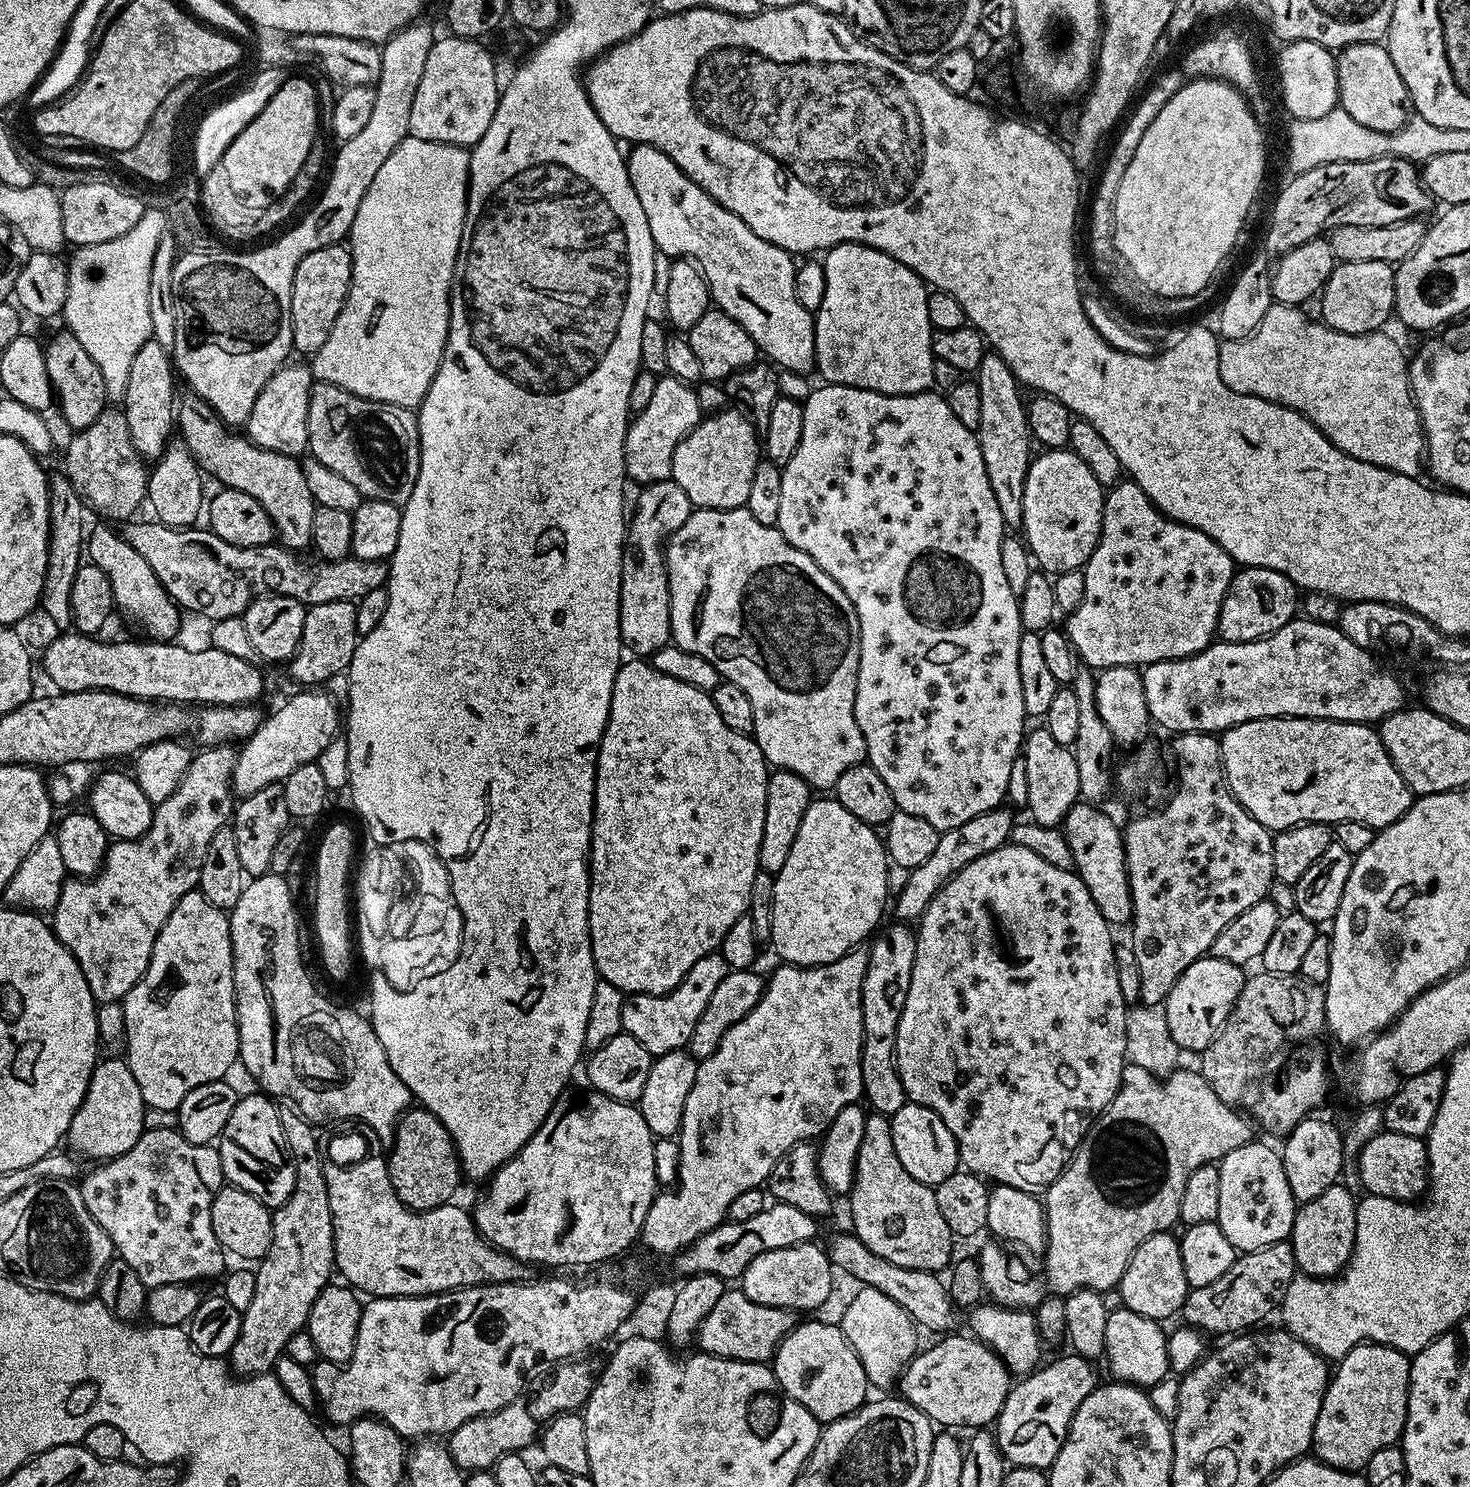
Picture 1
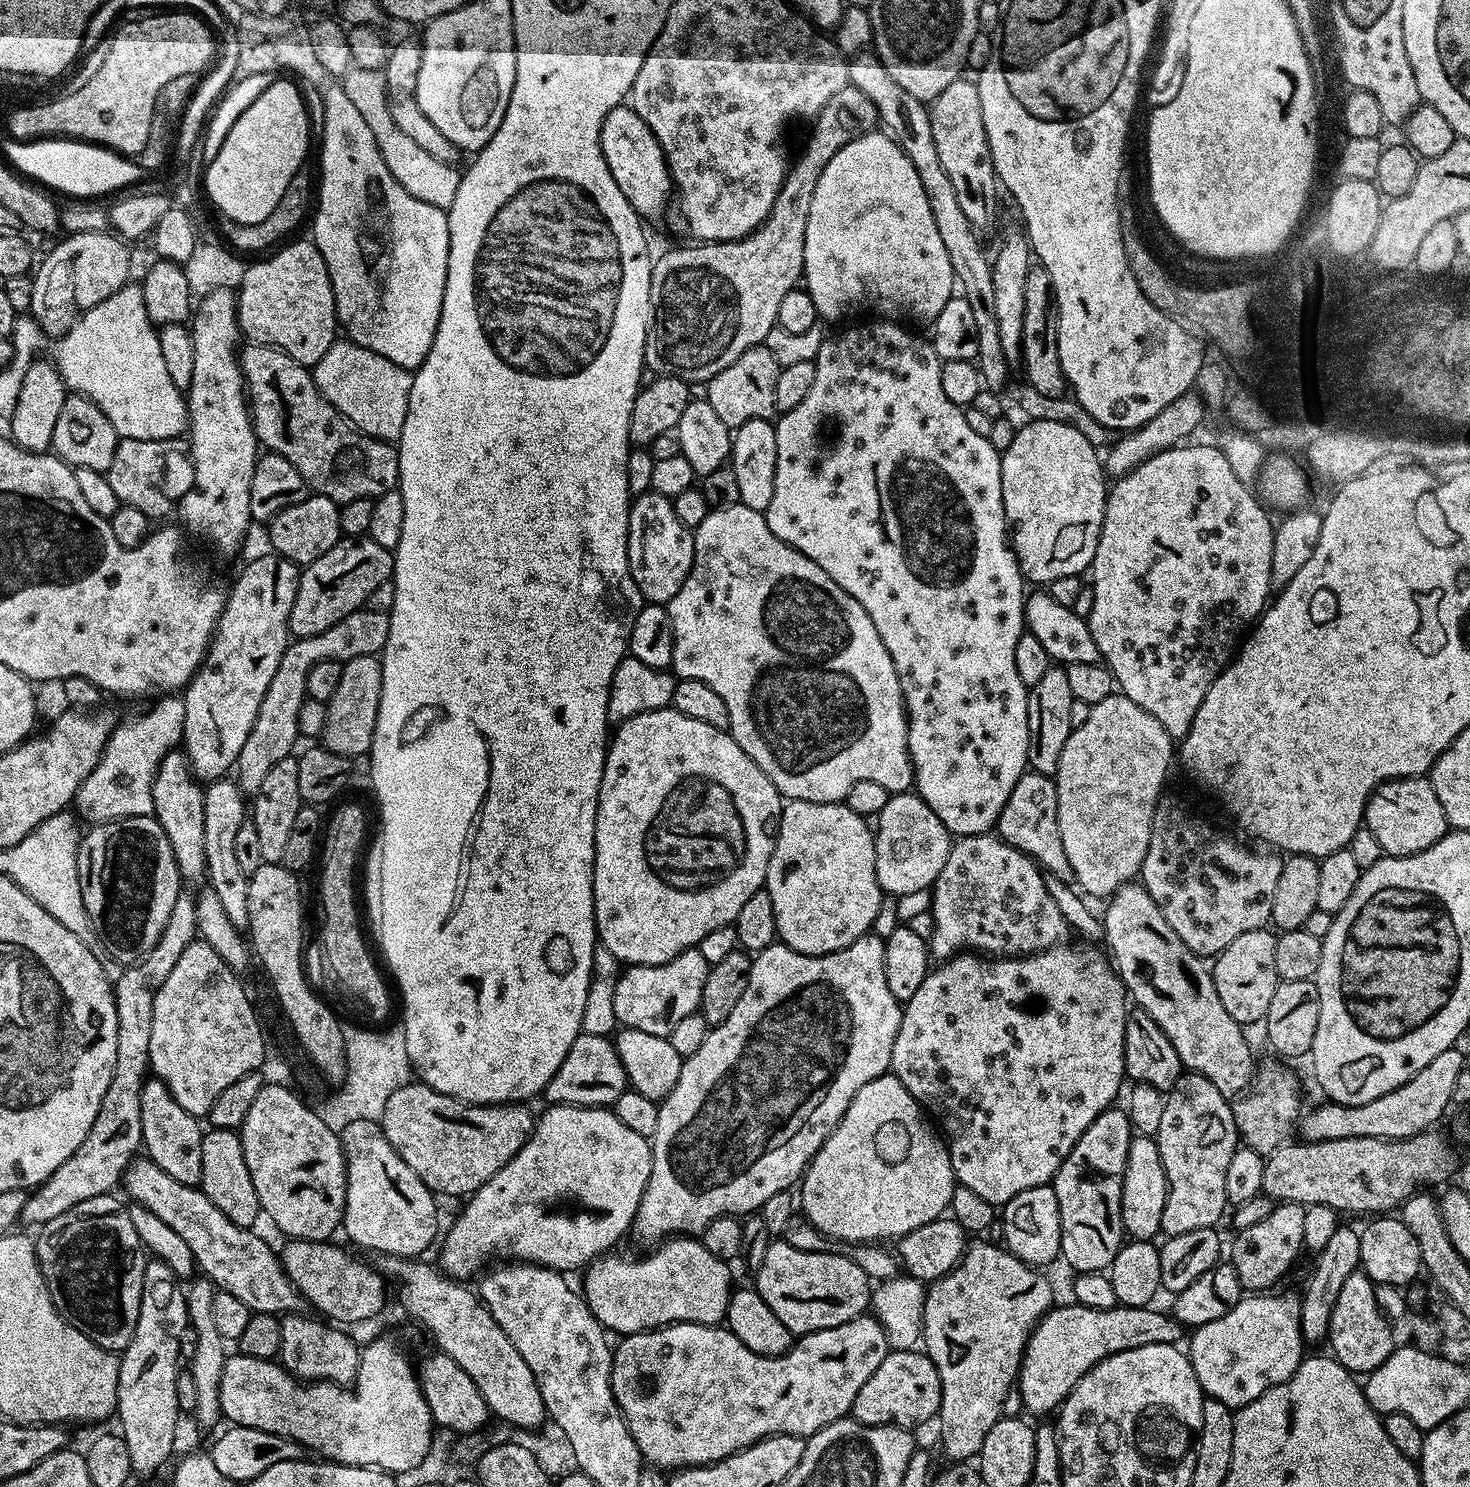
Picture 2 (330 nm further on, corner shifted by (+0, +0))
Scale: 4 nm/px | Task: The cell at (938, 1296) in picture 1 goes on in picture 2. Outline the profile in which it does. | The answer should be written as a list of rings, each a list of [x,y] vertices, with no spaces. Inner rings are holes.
[[[1067,1302],[1059,1308],[1053,1306],[1043,1316],[1036,1327],[1033,1328],[1028,1343],[1024,1346],[1024,1358],[1020,1361],[1020,1374],[1018,1377],[1018,1389],[1021,1394],[1023,1411],[1029,1417],[1044,1416],[1047,1412],[1055,1413],[1064,1403],[1065,1396],[1071,1394],[1076,1383],[1086,1375],[1098,1362],[1102,1362],[1108,1356],[1118,1354],[1122,1350],[1134,1350],[1138,1346],[1150,1346],[1151,1344],[1176,1344],[1179,1341],[1182,1326],[1176,1317],[1167,1311],[1159,1312],[1156,1306],[1147,1308],[1125,1308],[1117,1306],[1098,1310],[1087,1308],[1085,1304]]]

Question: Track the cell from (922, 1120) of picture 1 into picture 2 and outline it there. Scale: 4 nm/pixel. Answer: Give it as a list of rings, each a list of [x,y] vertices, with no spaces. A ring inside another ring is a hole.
[[[885,1074],[874,1078],[874,1082],[866,1082],[866,1086],[862,1086],[862,1090],[858,1090],[858,1094],[854,1094],[854,1102],[850,1102],[846,1114],[842,1114],[838,1126],[828,1135],[826,1142],[818,1150],[816,1157],[809,1162],[808,1168],[799,1181],[798,1204],[799,1207],[800,1204],[804,1207],[805,1218],[822,1235],[829,1236],[832,1240],[845,1240],[844,1244],[848,1246],[869,1242],[888,1242],[886,1240],[895,1242],[901,1236],[910,1234],[910,1230],[918,1230],[918,1226],[926,1226],[926,1222],[941,1219],[949,1211],[952,1203],[952,1192],[957,1188],[958,1181],[952,1169],[952,1159],[948,1153],[947,1143],[938,1135],[937,1129],[933,1127],[930,1120],[930,1125],[928,1125],[927,1119],[929,1120],[929,1117],[926,1115],[925,1109],[920,1107],[918,1101],[910,1094],[910,1090],[906,1090],[906,1086],[902,1086],[902,1082],[896,1076]]]

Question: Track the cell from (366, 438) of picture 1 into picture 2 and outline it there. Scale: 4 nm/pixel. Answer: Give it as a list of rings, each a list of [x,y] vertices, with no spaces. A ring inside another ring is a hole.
[[[248,342],[239,349],[238,361],[240,364],[240,372],[244,376],[247,395],[250,397],[250,415],[252,417],[252,429],[256,432],[256,439],[267,451],[277,452],[282,458],[286,458],[286,462],[290,462],[290,466],[294,466],[294,470],[298,470],[298,474],[302,474],[302,478],[308,483],[309,489],[317,496],[325,496],[330,498],[334,503],[343,505],[354,502],[355,500],[366,500],[375,498],[393,491],[397,487],[400,479],[400,454],[399,451],[389,441],[375,440],[373,436],[368,436],[347,423],[340,411],[327,400],[326,397],[318,390],[316,379],[313,378],[311,371],[305,365],[299,364],[294,358],[282,351],[281,348],[270,344],[258,344],[255,342]]]

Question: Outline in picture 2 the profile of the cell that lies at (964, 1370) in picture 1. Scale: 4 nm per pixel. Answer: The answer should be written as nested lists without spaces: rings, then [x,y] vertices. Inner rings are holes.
[[[909,1350],[906,1352],[889,1351],[888,1356],[866,1378],[866,1386],[858,1390],[858,1398],[854,1398],[852,1403],[851,1419],[862,1422],[863,1424],[895,1424],[897,1428],[911,1429],[912,1424],[920,1424],[923,1420],[928,1420],[937,1415],[940,1410],[940,1379],[938,1370],[934,1362],[928,1357],[928,1353],[923,1350]]]

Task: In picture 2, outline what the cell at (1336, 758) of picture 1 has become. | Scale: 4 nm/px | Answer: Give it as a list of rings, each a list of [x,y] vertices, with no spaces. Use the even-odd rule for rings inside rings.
[[[1405,776],[1402,780],[1387,780],[1379,784],[1368,799],[1363,827],[1378,838],[1382,850],[1389,856],[1413,856],[1441,840],[1448,833],[1448,819],[1434,794],[1431,779],[1423,776]]]

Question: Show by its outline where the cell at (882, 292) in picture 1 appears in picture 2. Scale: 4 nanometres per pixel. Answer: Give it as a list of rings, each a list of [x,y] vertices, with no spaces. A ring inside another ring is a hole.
[[[873,130],[854,138],[854,142],[842,146],[842,150],[826,162],[826,170],[822,170],[818,186],[814,186],[814,198],[810,198],[802,280],[810,298],[814,298],[821,321],[844,320],[859,312],[872,312],[868,314],[876,318],[897,322],[917,320],[928,326],[953,296],[950,254],[946,254],[938,226],[934,226],[934,214],[926,190],[922,190],[922,178],[918,178],[914,162],[910,162],[895,140],[883,131]]]

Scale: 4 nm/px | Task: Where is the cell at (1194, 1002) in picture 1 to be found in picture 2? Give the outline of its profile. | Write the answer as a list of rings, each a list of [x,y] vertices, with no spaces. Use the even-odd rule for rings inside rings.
[[[1259,928],[1234,938],[1234,942],[1230,942],[1230,946],[1226,946],[1226,950],[1222,950],[1211,965],[1214,986],[1218,990],[1218,998],[1222,998],[1222,1006],[1226,1006],[1226,1014],[1230,1014],[1230,1018],[1242,1026],[1256,1024],[1259,1020],[1261,1023],[1270,1010],[1278,983],[1274,970],[1275,945],[1276,936],[1271,931]]]

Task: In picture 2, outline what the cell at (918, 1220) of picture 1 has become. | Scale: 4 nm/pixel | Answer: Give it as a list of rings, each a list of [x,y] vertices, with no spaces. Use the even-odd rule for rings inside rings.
[[[976,1238],[964,1249],[964,1258],[956,1265],[952,1272],[947,1272],[942,1278],[931,1281],[927,1285],[924,1294],[924,1330],[922,1333],[922,1348],[928,1353],[928,1357],[934,1362],[938,1370],[940,1379],[940,1410],[938,1421],[940,1420],[940,1444],[944,1447],[944,1452],[952,1462],[968,1462],[979,1453],[982,1442],[986,1442],[986,1434],[994,1422],[998,1422],[1003,1417],[1002,1404],[1006,1399],[1008,1391],[1014,1388],[1020,1374],[1020,1361],[1024,1358],[1024,1346],[1028,1343],[1028,1338],[1032,1334],[1037,1322],[1048,1313],[1048,1309],[1053,1307],[1052,1284],[1043,1276],[1043,1271],[1037,1270],[1033,1265],[1019,1260],[1015,1254],[1007,1248],[998,1244],[988,1244],[983,1238]]]

